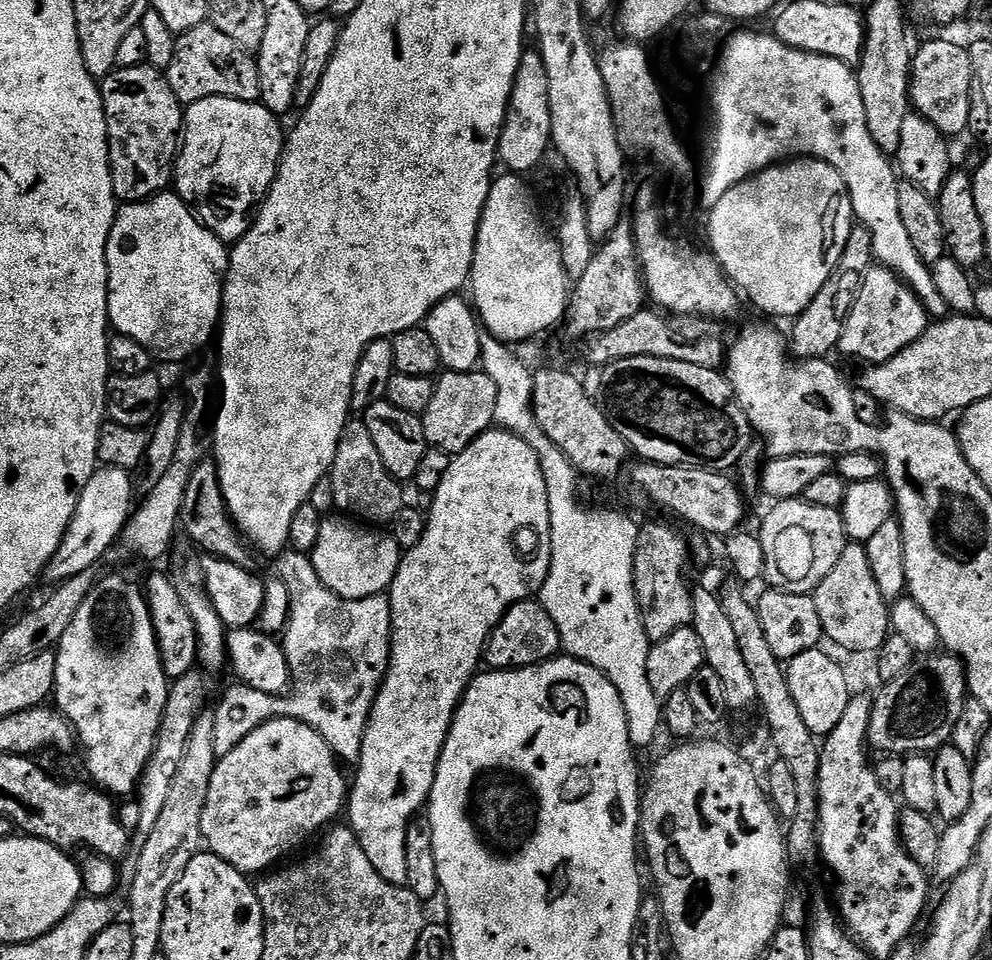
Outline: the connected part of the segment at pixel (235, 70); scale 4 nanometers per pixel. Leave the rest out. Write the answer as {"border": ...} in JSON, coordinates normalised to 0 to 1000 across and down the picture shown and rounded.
{"border":[[[214,24],[196,27],[196,31],[178,36],[175,61],[167,73],[171,94],[189,110],[204,102],[236,102],[237,104],[262,104],[262,78],[258,58],[244,52],[236,40],[224,35]]]}

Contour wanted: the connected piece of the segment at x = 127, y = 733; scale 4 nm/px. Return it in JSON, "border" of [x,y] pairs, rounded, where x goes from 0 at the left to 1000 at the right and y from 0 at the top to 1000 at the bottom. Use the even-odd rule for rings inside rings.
{"border":[[[104,600],[97,605],[97,609],[87,619],[83,626],[83,632],[79,634],[79,640],[75,640],[75,648],[67,652],[67,660],[63,660],[60,670],[55,676],[56,680],[56,715],[54,718],[55,736],[73,753],[73,761],[77,765],[80,778],[85,778],[85,796],[89,799],[92,816],[96,820],[112,827],[114,830],[129,829],[138,824],[141,820],[141,807],[147,802],[151,794],[153,783],[157,779],[157,770],[161,764],[161,753],[167,740],[167,727],[171,709],[169,703],[165,700],[163,685],[161,684],[161,674],[155,660],[153,651],[153,638],[149,634],[149,623],[144,611],[141,613],[133,604],[128,604],[125,600]]]}

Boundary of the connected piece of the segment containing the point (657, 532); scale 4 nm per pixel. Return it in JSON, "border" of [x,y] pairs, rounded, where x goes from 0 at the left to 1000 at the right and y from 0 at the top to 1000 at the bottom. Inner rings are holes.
{"border":[[[649,546],[645,551],[643,569],[639,577],[639,610],[641,611],[641,626],[645,632],[647,652],[651,656],[654,668],[660,669],[679,660],[679,656],[692,654],[698,648],[698,618],[694,613],[694,600],[690,595],[696,588],[696,563],[689,558],[681,550],[673,546]]]}

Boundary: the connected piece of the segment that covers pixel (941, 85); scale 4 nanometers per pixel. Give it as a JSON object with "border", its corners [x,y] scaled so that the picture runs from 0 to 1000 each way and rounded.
{"border":[[[931,42],[923,54],[919,66],[919,94],[917,108],[926,120],[931,121],[943,131],[948,141],[953,144],[973,141],[976,138],[978,127],[978,102],[982,73],[978,67],[978,56],[975,49],[970,45],[963,46],[960,42]]]}

